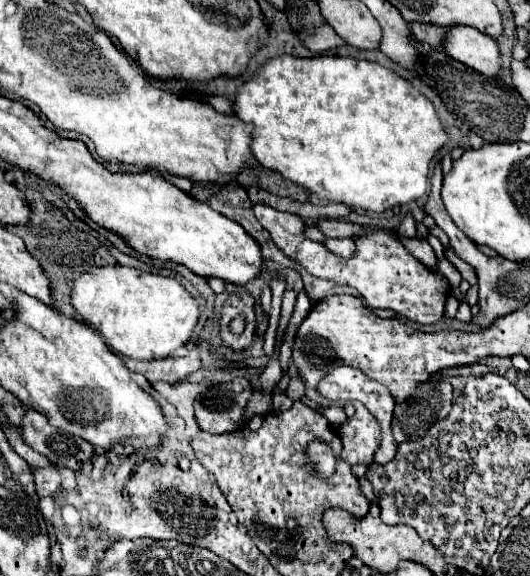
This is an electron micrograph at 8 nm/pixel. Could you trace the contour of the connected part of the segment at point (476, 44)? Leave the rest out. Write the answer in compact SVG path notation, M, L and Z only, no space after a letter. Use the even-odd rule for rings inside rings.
M452 27L444 51L452 59L464 63L466 67L476 69L486 77L500 77L504 71L496 39L478 29Z

